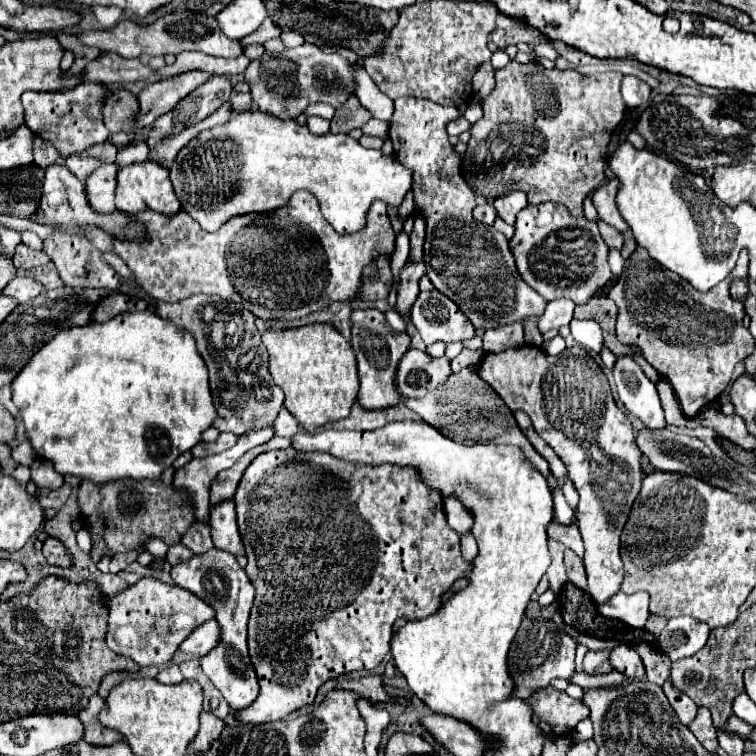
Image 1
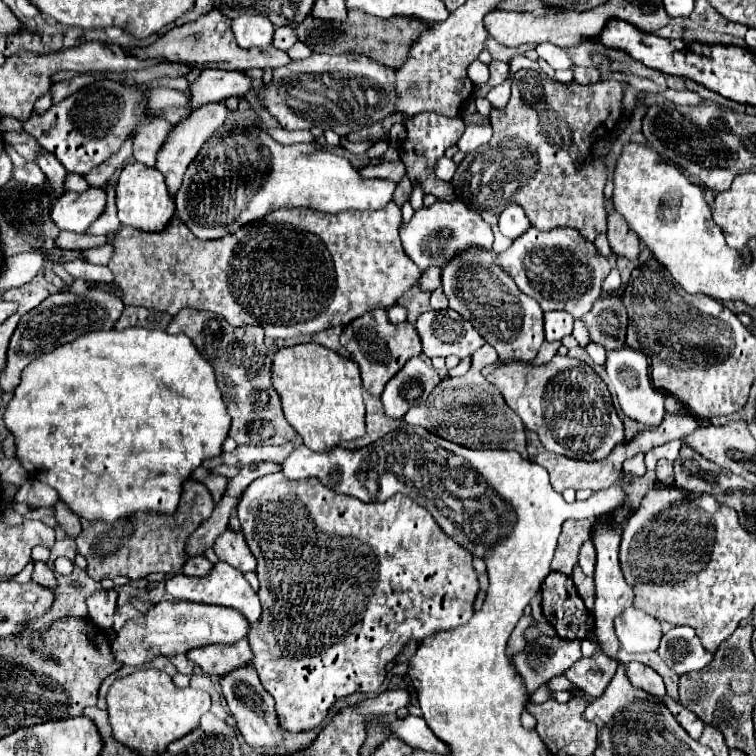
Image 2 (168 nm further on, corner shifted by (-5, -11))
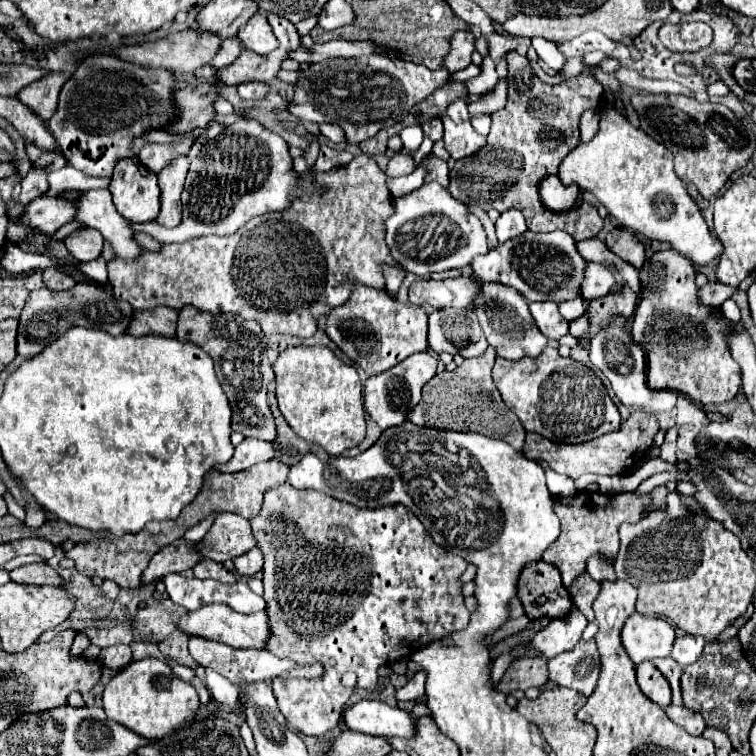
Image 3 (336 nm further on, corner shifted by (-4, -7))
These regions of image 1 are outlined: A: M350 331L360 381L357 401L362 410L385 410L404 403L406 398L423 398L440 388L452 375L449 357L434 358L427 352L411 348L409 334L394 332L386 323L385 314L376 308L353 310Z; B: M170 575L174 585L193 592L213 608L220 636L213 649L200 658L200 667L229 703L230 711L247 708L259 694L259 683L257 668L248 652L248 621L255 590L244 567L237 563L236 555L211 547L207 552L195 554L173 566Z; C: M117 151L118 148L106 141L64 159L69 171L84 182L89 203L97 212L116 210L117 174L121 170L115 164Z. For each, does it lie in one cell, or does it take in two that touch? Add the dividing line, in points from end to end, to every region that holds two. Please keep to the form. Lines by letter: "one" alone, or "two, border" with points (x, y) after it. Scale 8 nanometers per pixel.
A: two, border (409, 346), (400, 359), (395, 380), (396, 389), (404, 398)
B: one
C: two, border (114, 162), (110, 161), (99, 165), (86, 178), (85, 182)

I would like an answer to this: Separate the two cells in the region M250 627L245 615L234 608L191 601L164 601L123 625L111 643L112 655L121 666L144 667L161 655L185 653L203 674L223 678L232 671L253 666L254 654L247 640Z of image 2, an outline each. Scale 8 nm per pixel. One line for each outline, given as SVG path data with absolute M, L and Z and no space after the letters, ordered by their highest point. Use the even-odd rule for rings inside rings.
M164 601L123 625L111 643L112 655L121 666L144 667L161 655L186 654L202 646L233 646L247 638L250 627L245 615L234 608L191 601Z
M247 638L233 646L202 646L186 653L192 664L198 665L203 674L225 677L232 671L253 666L254 654Z

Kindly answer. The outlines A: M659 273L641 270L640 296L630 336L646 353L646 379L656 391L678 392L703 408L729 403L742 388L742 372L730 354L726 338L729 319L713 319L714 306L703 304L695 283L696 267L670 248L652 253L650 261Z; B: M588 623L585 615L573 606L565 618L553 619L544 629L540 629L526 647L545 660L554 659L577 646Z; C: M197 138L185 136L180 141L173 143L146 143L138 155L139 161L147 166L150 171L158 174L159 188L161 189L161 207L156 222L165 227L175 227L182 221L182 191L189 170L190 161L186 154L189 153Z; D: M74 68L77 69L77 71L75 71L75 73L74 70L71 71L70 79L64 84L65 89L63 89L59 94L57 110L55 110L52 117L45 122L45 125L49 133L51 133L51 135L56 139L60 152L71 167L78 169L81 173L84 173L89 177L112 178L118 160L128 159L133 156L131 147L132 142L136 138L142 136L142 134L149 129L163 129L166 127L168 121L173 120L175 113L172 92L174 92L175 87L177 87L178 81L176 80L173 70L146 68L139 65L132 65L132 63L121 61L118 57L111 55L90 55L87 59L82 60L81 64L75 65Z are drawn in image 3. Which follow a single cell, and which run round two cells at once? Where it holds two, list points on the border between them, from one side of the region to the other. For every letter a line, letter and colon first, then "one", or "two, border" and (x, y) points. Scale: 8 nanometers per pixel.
A: one
B: one
C: two, border (185, 154), (179, 154), (158, 174)
D: one

